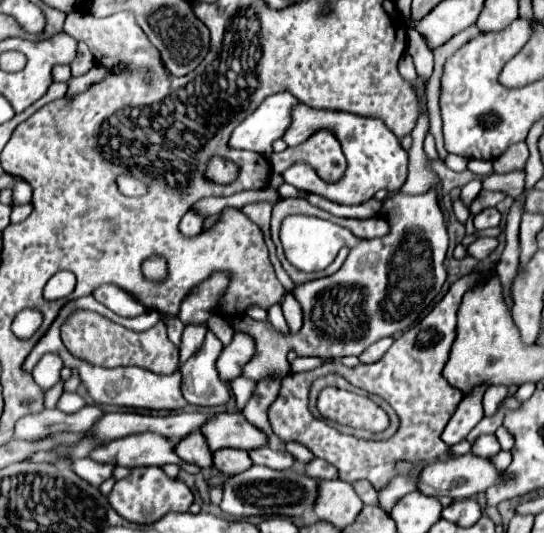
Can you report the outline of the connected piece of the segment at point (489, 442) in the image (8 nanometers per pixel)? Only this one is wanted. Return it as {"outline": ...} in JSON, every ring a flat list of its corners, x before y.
{"outline":[[487,434,487,436,479,436,475,440,471,452,477,456,483,456,483,458,493,458,499,450,501,450,501,446,499,446,497,438,493,434]]}

